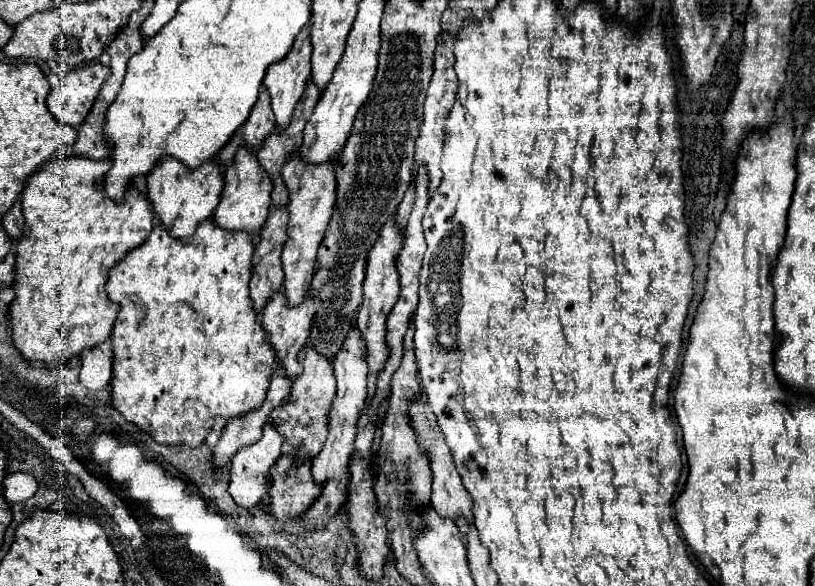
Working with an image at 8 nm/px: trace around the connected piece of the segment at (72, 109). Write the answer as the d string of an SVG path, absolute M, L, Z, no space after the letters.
M93 62L87 66L81 66L77 70L71 70L61 86L51 88L47 96L47 104L51 112L69 126L79 126L87 118L101 84L109 78L111 70L109 66L103 66L101 62Z

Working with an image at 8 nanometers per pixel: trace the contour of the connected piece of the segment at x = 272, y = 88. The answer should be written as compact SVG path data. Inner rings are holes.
M307 24L301 30L299 38L295 38L295 44L293 44L291 52L283 60L271 64L267 68L267 74L265 74L265 80L263 80L263 86L267 88L269 98L271 98L271 110L275 114L275 122L277 122L275 128L277 130L283 130L283 128L289 126L293 110L295 110L299 98L303 96L305 84L309 80L309 74L311 74L311 42L309 42L309 24Z

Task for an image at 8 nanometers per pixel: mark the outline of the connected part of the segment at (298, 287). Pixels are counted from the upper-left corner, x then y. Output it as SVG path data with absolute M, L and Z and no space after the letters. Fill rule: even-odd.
M293 154L285 166L283 166L283 182L289 190L289 224L287 224L287 240L281 252L285 282L283 292L289 306L299 306L305 300L305 290L309 288L309 282L315 272L315 256L317 248L325 236L329 218L333 214L335 206L335 166L337 162L327 162L323 166L307 166L301 156Z

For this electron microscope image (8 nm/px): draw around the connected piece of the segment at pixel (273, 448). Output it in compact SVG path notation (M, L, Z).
M269 422L269 424L263 426L263 438L257 444L247 446L247 448L239 450L239 454L235 454L235 458L231 460L231 470L229 470L231 472L229 494L231 494L231 498L235 500L237 506L253 508L261 500L267 498L267 486L271 486L271 482L269 482L269 468L281 456L281 448L283 448L283 436Z

